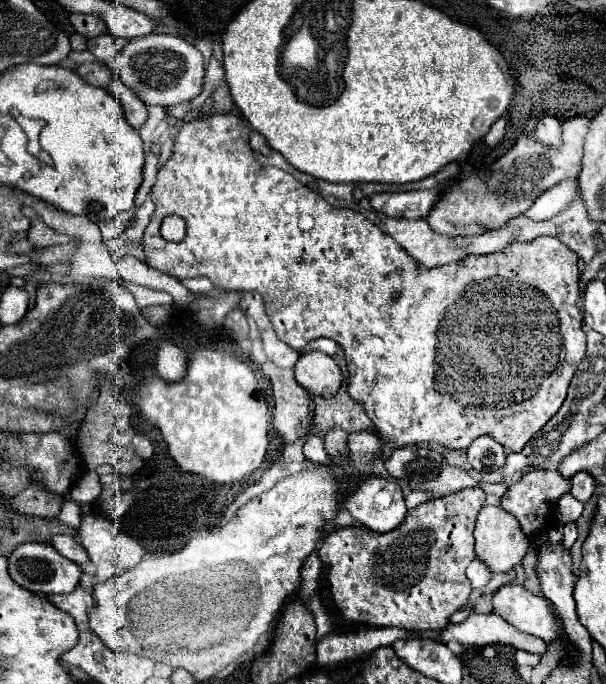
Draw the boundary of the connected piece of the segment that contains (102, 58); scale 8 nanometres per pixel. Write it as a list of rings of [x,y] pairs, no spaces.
[[[105,32],[105,34],[97,36],[97,38],[91,38],[87,48],[99,62],[105,62],[105,64],[111,64],[115,60],[115,56],[117,56],[115,36],[111,36],[111,32]]]

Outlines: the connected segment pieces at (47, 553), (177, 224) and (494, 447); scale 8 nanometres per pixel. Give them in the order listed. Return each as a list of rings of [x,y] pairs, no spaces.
[[[31,542],[31,544],[21,544],[9,556],[9,574],[19,586],[35,594],[67,594],[79,586],[83,572],[75,562],[63,558],[51,544]]]
[[[167,216],[161,224],[161,236],[167,242],[181,242],[185,238],[185,220],[179,216]]]
[[[491,436],[477,438],[467,448],[467,458],[473,470],[477,472],[495,472],[505,466],[505,452],[499,442],[495,442]]]

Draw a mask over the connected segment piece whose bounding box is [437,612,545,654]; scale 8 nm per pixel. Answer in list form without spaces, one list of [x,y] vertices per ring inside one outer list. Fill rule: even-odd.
[[[471,614],[461,624],[449,624],[437,640],[443,640],[443,644],[449,644],[451,640],[463,644],[463,646],[487,646],[487,644],[511,644],[515,648],[541,654],[545,652],[545,642],[523,634],[515,630],[511,624],[507,624],[501,616],[489,614]]]

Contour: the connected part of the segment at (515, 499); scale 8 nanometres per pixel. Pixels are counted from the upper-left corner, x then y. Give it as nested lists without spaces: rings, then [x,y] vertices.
[[[533,470],[529,474],[525,474],[521,478],[521,482],[517,482],[515,486],[511,486],[505,496],[501,498],[501,506],[511,512],[513,516],[517,516],[523,532],[527,536],[539,534],[543,530],[547,530],[553,524],[553,510],[551,504],[559,500],[561,494],[565,494],[569,490],[569,480],[565,480],[559,472],[551,472],[551,470]]]

